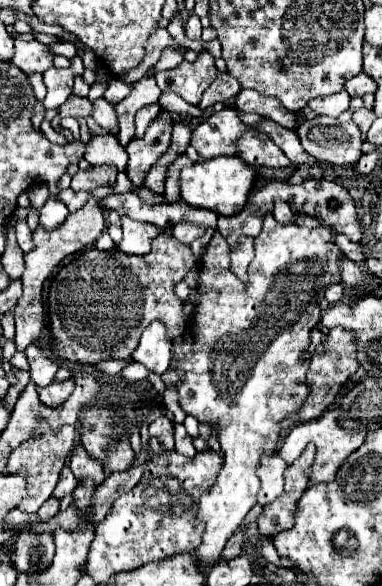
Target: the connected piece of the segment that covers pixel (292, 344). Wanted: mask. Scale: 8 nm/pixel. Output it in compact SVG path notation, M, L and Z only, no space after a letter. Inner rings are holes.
M271 213L265 215L263 219L263 229L261 233L255 237L255 259L249 263L249 279L247 283L239 281L235 275L231 275L231 269L229 269L229 245L225 243L225 239L221 239L221 235L213 235L211 243L207 245L205 249L205 255L201 257L199 261L199 293L201 293L201 299L199 299L199 305L195 309L195 315L193 315L193 321L189 323L185 335L183 335L183 343L179 345L173 345L173 357L177 359L177 367L171 367L167 369L161 377L165 381L165 385L177 385L177 391L179 391L179 405L181 409L187 413L187 415L193 415L199 423L209 423L211 429L217 433L217 439L221 443L221 449L225 453L223 457L223 469L219 473L219 479L217 483L211 487L209 493L201 495L201 501L199 501L199 513L197 513L197 523L203 523L205 525L205 531L203 531L203 539L201 539L201 545L193 551L193 559L197 565L215 565L223 553L223 547L227 543L227 539L239 529L239 525L243 523L245 515L249 513L249 509L257 503L257 493L261 489L261 481L257 477L257 467L261 463L263 457L267 455L273 455L273 451L277 449L279 441L281 441L281 427L279 427L279 421L285 419L285 415L293 413L299 405L301 405L301 399L305 399L307 395L307 387L305 387L305 373L307 373L307 367L309 367L309 357L303 361L301 355L305 351L305 347L309 345L309 333L311 329L319 323L321 319L321 309L319 309L319 299L323 297L327 285L331 285L331 273L333 273L333 283L339 283L341 277L339 277L339 271L337 271L337 259L341 257L341 251L333 245L333 229L327 229L323 227L321 223L317 223L317 219L311 219L311 217L301 217L301 223L295 223L293 227L281 227ZM177 369L183 369L185 371L185 377L179 379L177 377Z

